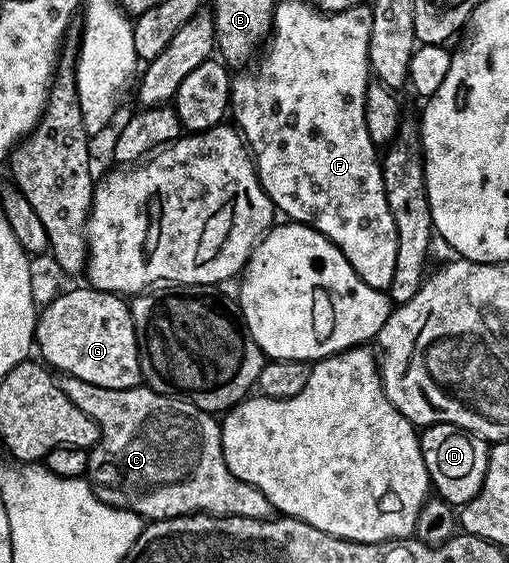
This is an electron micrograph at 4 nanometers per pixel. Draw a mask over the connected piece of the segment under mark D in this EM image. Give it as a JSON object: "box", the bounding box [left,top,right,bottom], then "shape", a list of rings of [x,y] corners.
{"box":[419,424,489,506],"shape":[[[429,424],[419,433],[420,449],[435,495],[453,506],[469,504],[482,490],[488,465],[489,441],[453,424]]]}

